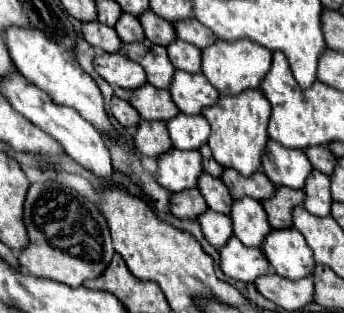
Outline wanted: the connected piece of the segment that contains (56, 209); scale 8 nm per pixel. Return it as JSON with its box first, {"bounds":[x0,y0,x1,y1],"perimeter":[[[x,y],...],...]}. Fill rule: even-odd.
{"bounds":[18,179,114,287],"perimeter":[[[54,179],[30,185],[24,203],[24,223],[30,235],[30,247],[20,253],[18,261],[28,275],[78,287],[86,279],[102,275],[114,257],[110,229],[98,207]]]}

